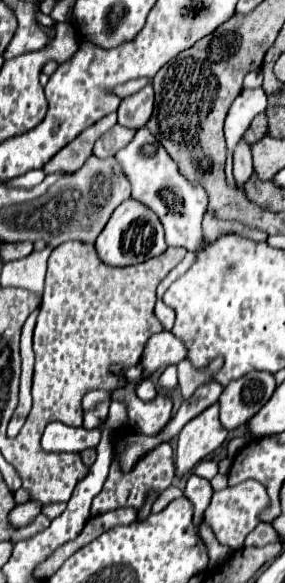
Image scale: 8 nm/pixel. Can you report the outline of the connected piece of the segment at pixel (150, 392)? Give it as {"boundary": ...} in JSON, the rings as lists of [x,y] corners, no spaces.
{"boundary":[[[145,379],[139,387],[137,387],[137,397],[143,401],[153,401],[157,397],[157,389],[153,385],[151,379]]]}

